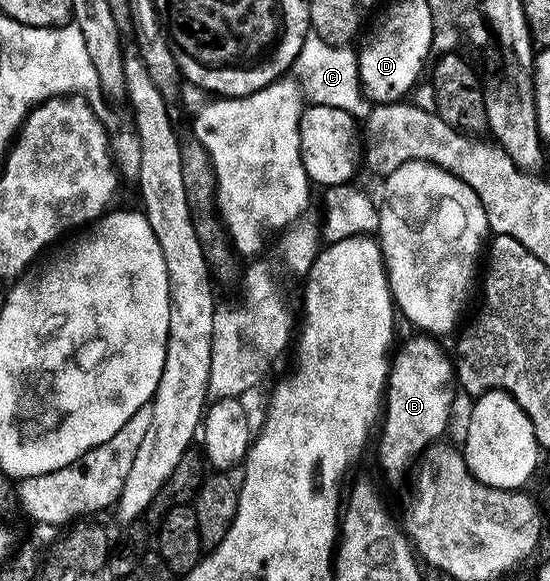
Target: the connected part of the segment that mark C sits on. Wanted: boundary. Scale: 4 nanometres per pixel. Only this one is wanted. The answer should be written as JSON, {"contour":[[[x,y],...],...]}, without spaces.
{"contour":[[[312,33],[302,47],[293,71],[310,104],[341,109],[358,121],[365,121],[371,115],[373,105],[360,85],[358,54],[354,50],[329,46],[319,35]]]}

